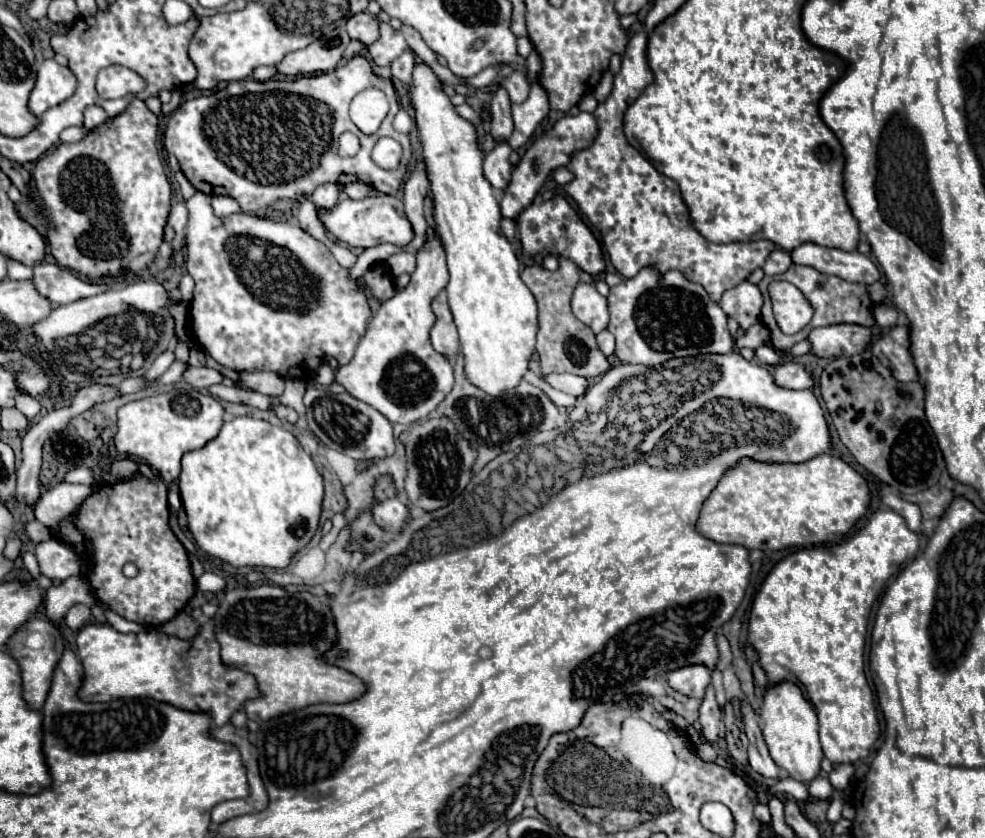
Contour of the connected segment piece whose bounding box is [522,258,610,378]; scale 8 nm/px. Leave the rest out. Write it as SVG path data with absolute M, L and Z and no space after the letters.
M560 258L560 268L556 272L550 272L540 264L534 264L522 272L522 282L528 286L528 290L534 294L538 302L540 330L536 350L540 354L542 374L570 372L584 378L596 378L604 374L610 368L610 364L606 356L602 356L602 352L598 350L594 332L586 324L576 320L576 316L570 312L570 292L574 290L574 284L578 284L578 266L568 258Z

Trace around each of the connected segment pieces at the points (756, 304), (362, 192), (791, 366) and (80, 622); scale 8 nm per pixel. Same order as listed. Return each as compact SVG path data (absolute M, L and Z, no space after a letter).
M744 280L736 288L730 288L722 294L720 308L726 312L726 316L734 318L742 330L748 330L752 324L760 322L760 310L762 310L762 294L756 284Z
M348 184L344 188L344 192L350 196L350 198L366 198L368 192L370 192L370 186L368 184Z
M798 362L778 364L772 370L772 378L774 378L774 384L780 388L794 388L794 390L812 388L812 376Z
M74 604L68 612L66 612L66 624L72 630L80 630L88 620L90 620L90 608L86 604Z

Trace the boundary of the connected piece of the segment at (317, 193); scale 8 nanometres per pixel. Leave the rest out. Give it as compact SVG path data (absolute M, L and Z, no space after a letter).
M322 184L320 188L314 190L312 202L316 204L318 210L330 210L338 202L338 188L336 184Z

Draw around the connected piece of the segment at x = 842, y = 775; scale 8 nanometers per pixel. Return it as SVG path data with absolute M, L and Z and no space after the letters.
M834 764L834 770L830 772L828 778L830 778L830 782L832 782L834 788L844 790L848 786L848 782L852 780L854 772L856 772L854 764Z

